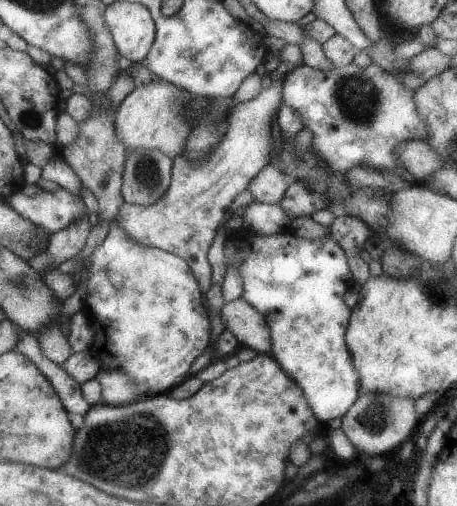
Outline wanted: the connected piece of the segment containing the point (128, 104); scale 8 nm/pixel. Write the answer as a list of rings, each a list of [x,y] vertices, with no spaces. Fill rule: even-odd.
[[[155,78],[148,85],[134,88],[117,108],[114,131],[119,142],[127,149],[159,151],[170,159],[183,152],[190,127],[185,118],[187,104],[194,99],[187,91]]]

